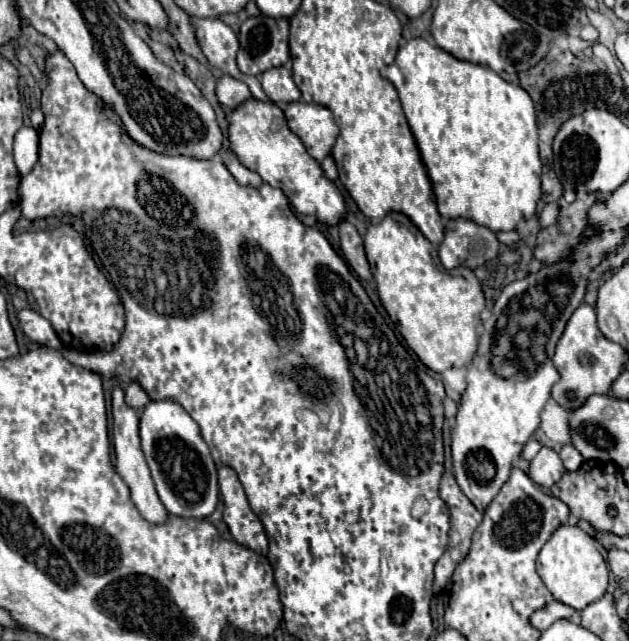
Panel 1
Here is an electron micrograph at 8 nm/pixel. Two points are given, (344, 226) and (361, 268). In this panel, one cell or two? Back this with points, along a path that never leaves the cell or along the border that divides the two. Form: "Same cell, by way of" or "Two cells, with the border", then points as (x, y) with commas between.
Same cell, by way of (349, 249)

